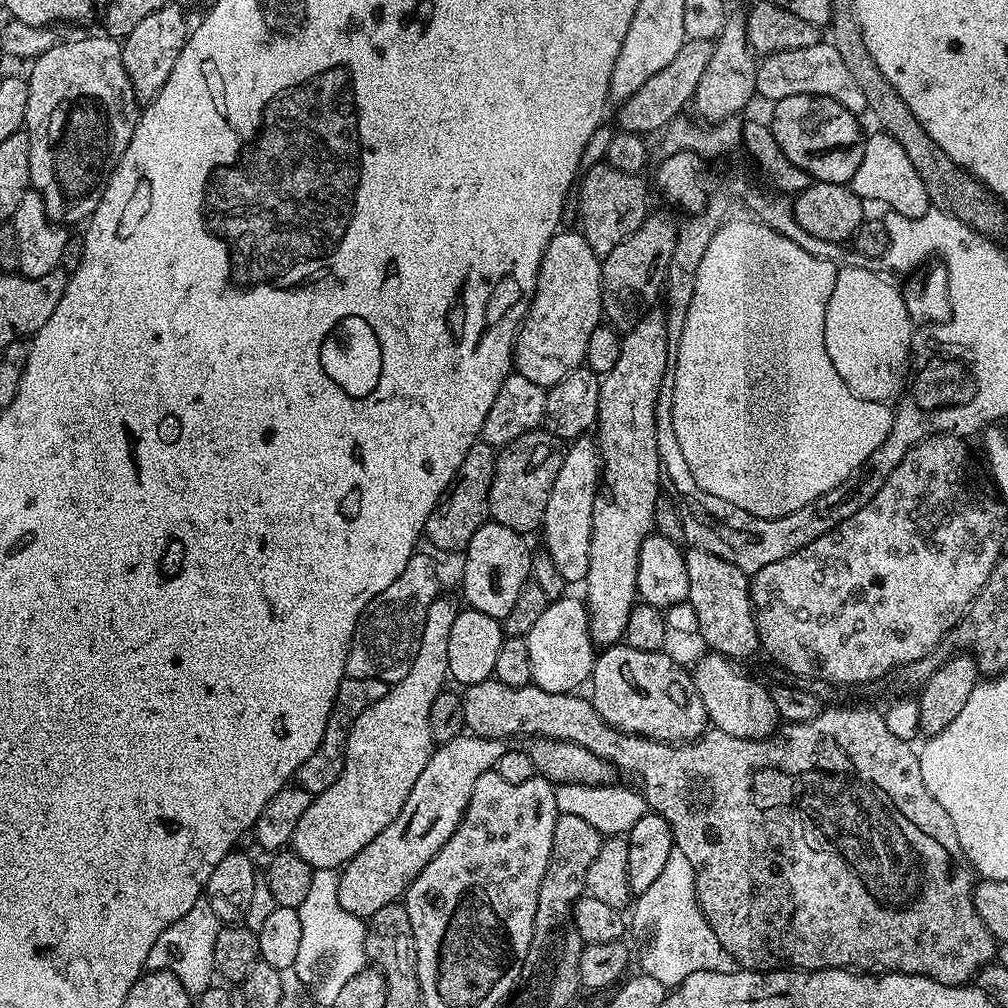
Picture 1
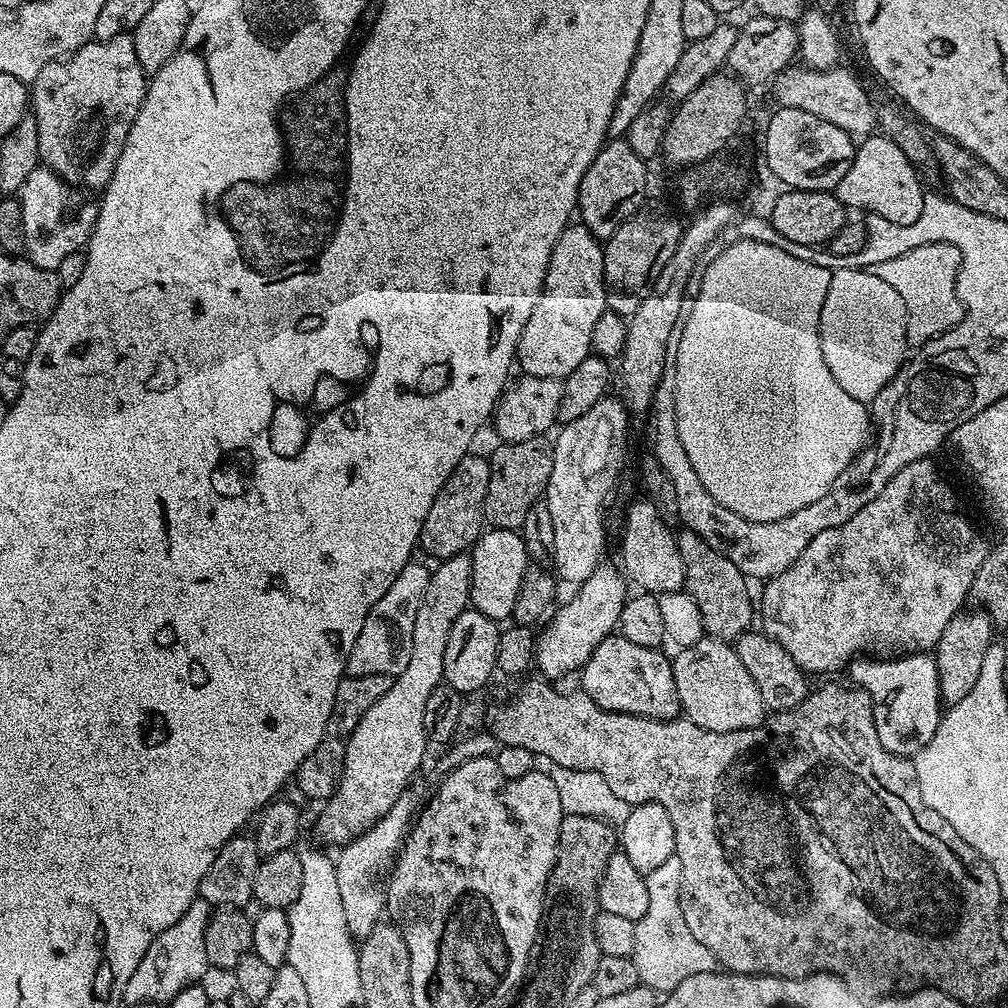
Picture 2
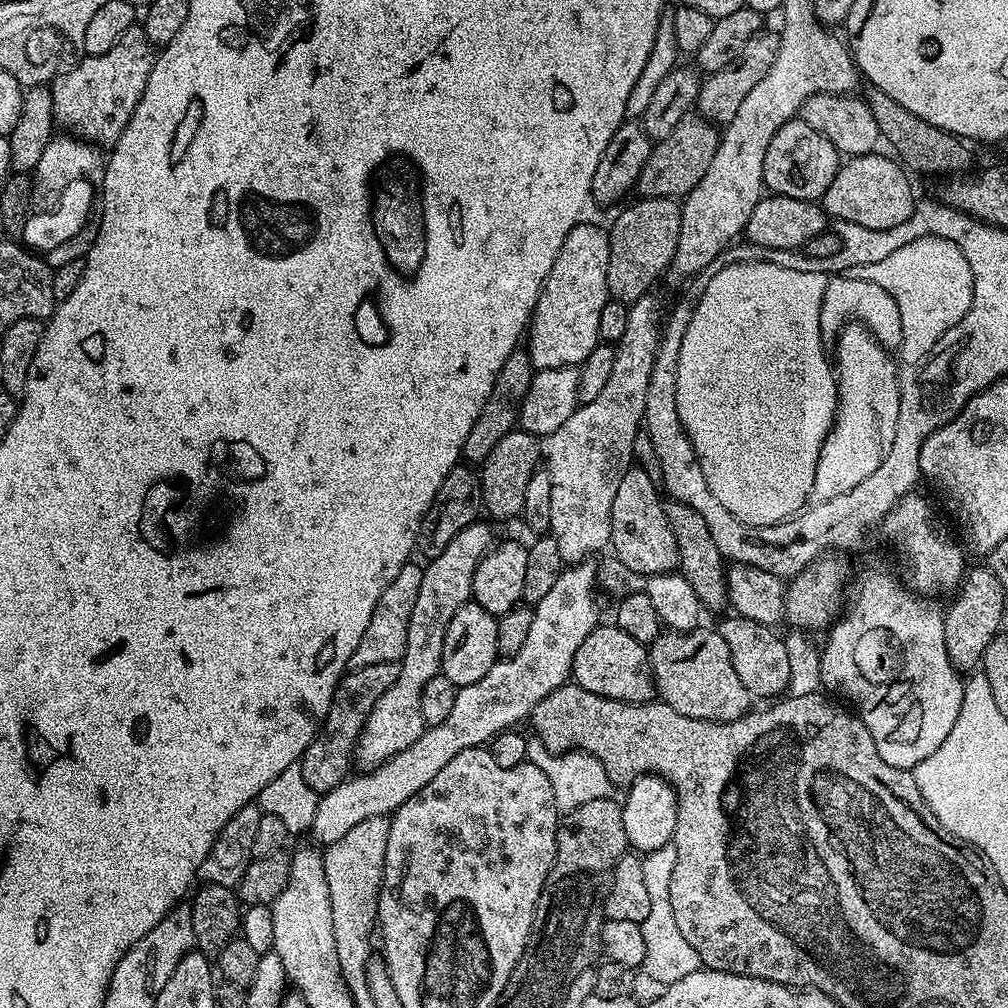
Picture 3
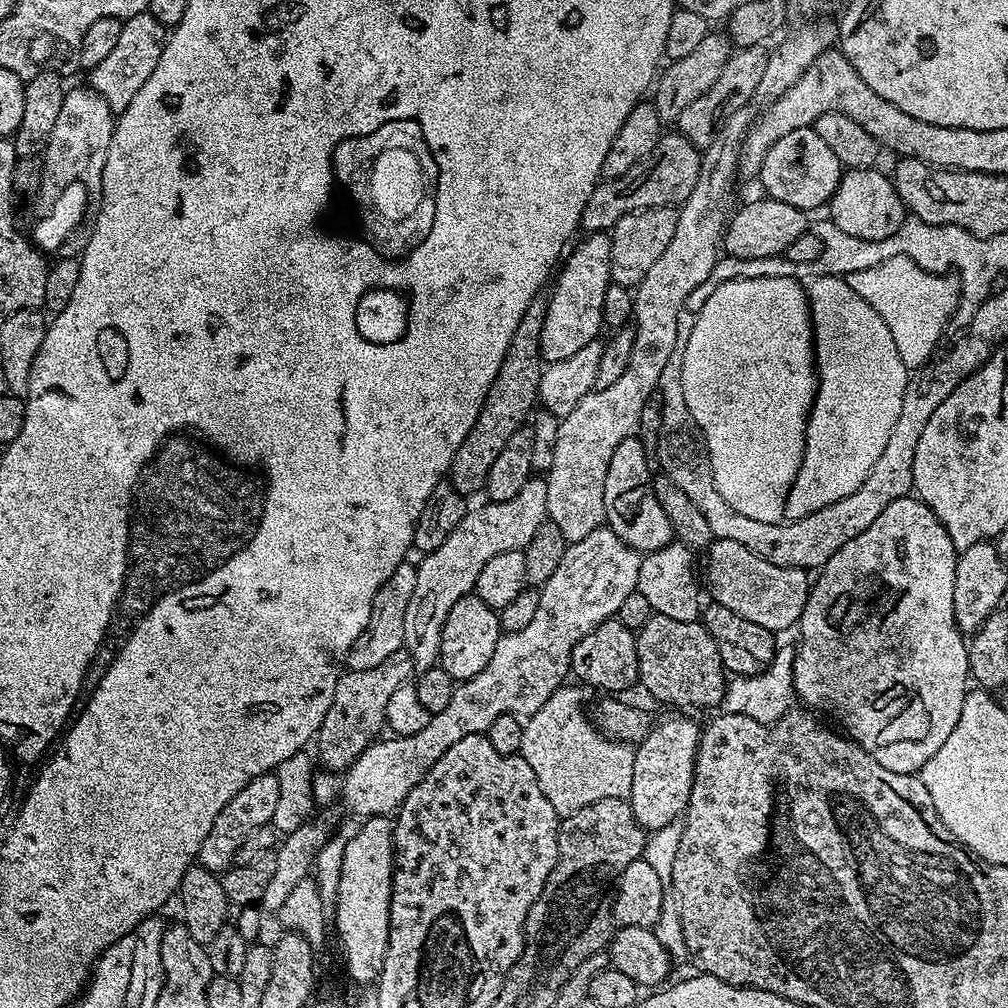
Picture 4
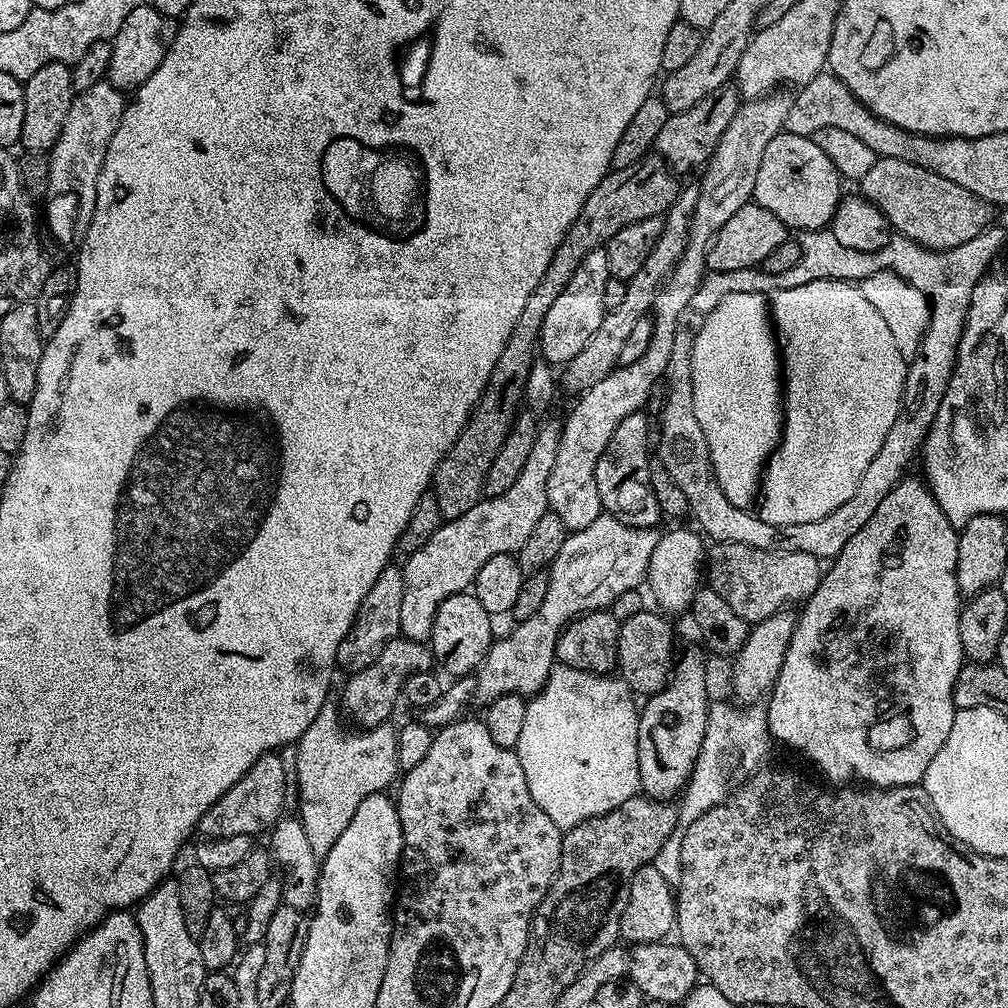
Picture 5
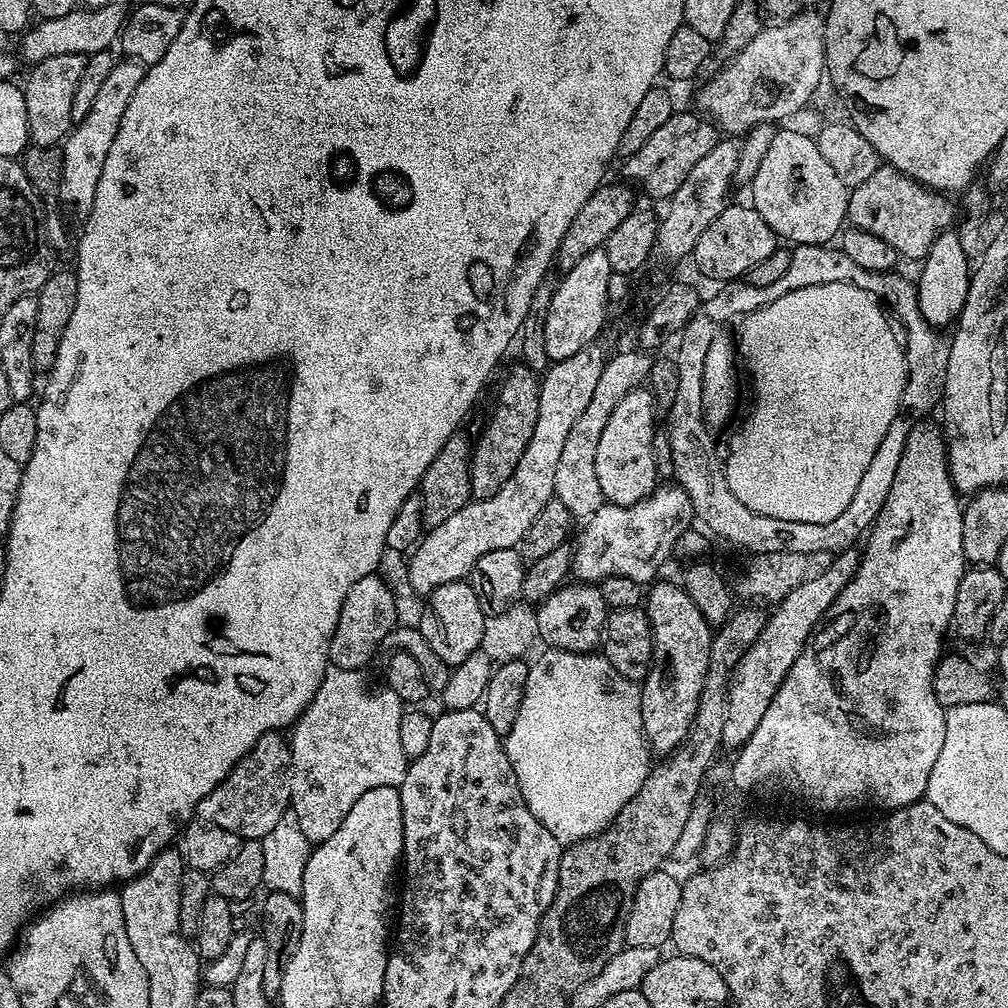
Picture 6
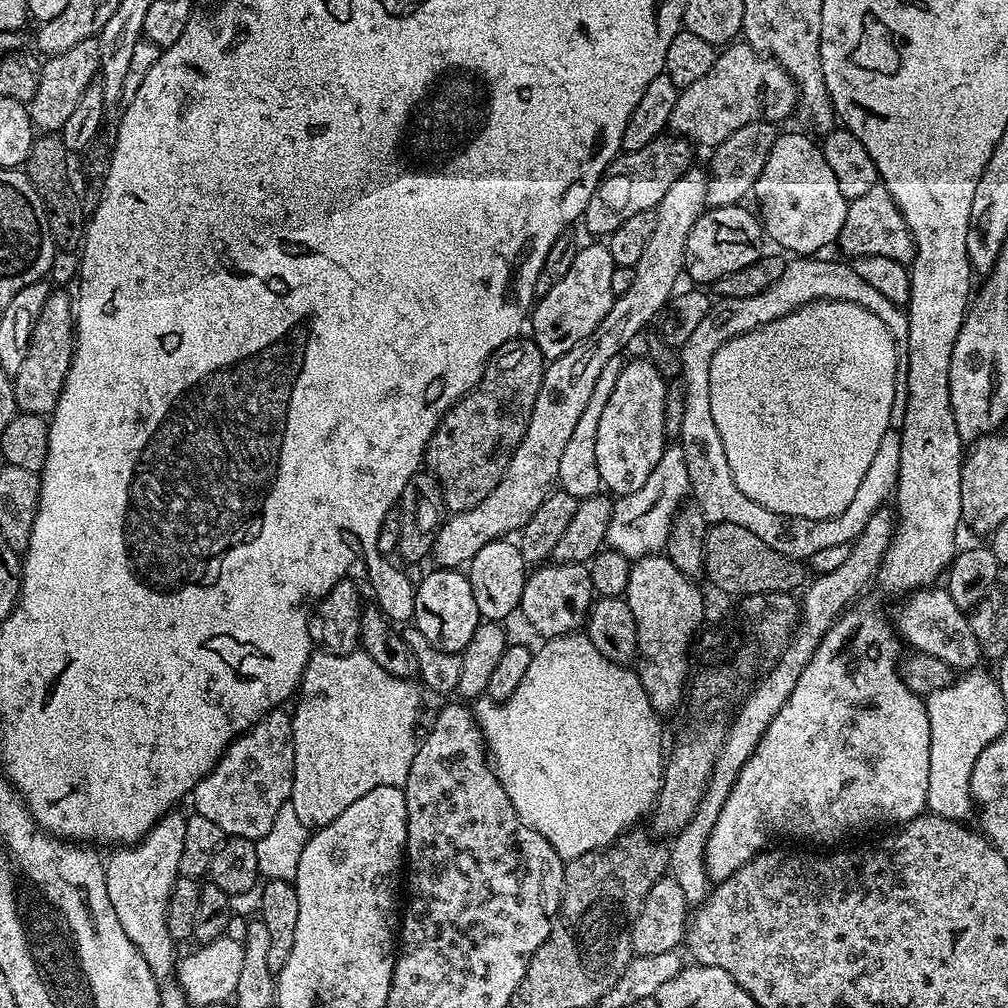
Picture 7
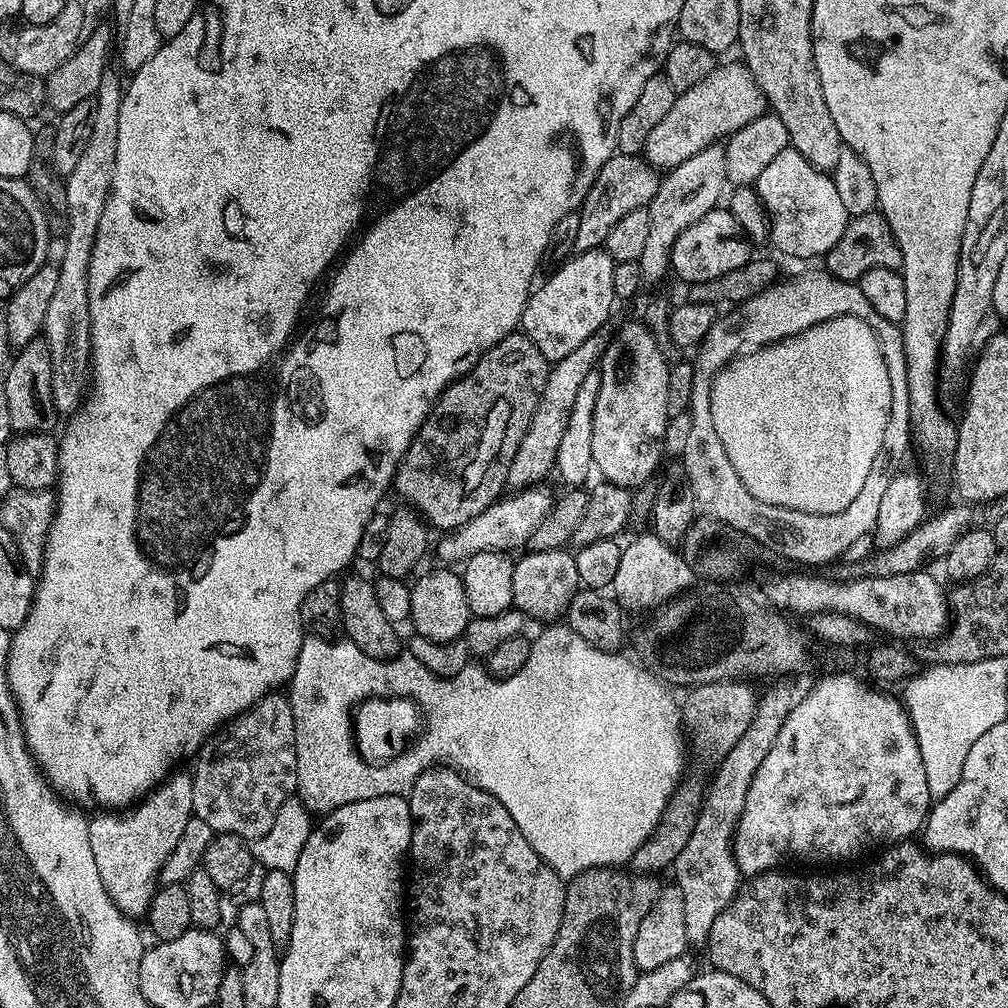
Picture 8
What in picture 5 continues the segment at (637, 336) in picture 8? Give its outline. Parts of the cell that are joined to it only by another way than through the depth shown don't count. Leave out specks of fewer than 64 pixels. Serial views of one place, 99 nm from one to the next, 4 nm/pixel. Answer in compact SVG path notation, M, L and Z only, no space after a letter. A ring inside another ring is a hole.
M643 411L630 414L618 422L618 430L606 442L602 458L598 458L596 481L601 509L628 527L653 528L662 520L659 503L651 489L648 460L648 420Z

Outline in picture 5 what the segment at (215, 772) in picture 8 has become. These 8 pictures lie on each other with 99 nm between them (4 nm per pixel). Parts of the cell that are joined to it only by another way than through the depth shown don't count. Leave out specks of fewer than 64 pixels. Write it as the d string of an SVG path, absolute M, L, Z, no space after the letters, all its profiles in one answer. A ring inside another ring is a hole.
M267 752L258 758L258 762L254 762L254 766L250 766L250 770L246 770L246 774L242 774L242 778L238 778L238 782L234 782L234 786L230 786L222 798L218 798L218 802L214 802L206 814L202 814L198 825L199 835L217 840L234 838L234 834L255 837L256 832L267 833L285 815L284 799L288 792L290 796L290 772L284 769L284 760L280 756L283 755Z

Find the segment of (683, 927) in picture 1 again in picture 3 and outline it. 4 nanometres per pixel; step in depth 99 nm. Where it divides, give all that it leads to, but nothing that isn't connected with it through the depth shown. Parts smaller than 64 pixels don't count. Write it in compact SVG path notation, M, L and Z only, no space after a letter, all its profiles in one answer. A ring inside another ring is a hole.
M670 843L658 850L647 852L642 858L642 874L645 876L646 890L650 895L650 912L641 924L643 937L646 941L646 958L642 965L643 972L659 986L667 986L681 981L686 975L701 969L698 952L683 937L674 919L674 908L670 904L669 884L677 862L677 850Z

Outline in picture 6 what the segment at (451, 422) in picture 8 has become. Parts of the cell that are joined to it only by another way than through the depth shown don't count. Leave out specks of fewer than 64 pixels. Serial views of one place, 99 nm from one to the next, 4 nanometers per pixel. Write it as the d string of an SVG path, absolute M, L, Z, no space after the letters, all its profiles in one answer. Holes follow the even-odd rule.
M522 362L504 376L500 389L496 392L496 401L488 412L488 421L480 432L480 437L472 444L472 465L470 466L470 482L472 483L472 500L485 500L502 486L514 474L514 466L518 466L518 458L530 446L530 437L534 435L534 422L538 422L538 394L540 380L537 373L532 372Z

